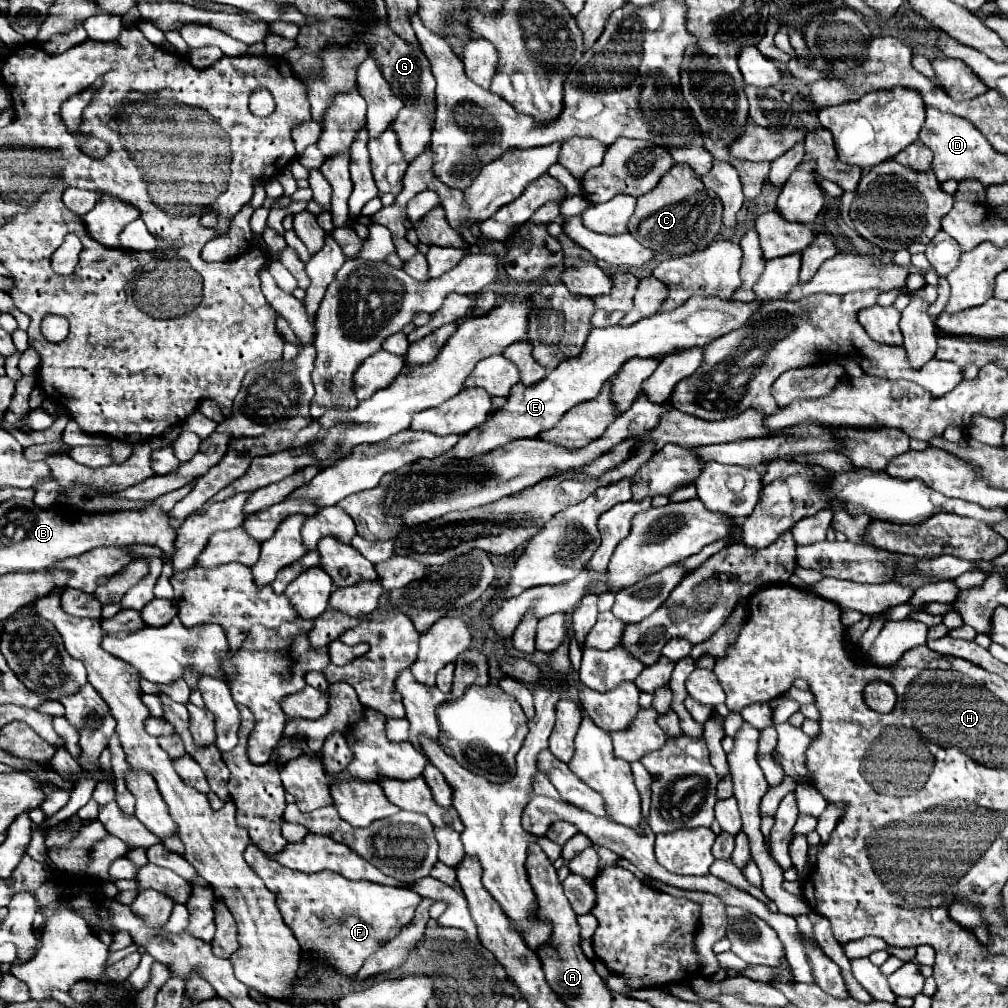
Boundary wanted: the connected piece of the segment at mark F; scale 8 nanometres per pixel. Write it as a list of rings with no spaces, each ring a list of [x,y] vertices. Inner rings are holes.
[[[254,844],[246,848],[244,856],[248,866],[264,880],[266,888],[276,894],[280,914],[304,950],[306,962],[298,970],[298,976],[308,972],[308,962],[314,958],[324,958],[340,974],[354,976],[368,956],[390,942],[402,926],[410,924],[414,908],[420,902],[416,892],[366,880],[352,882],[330,870],[318,874],[298,874],[270,860]]]

